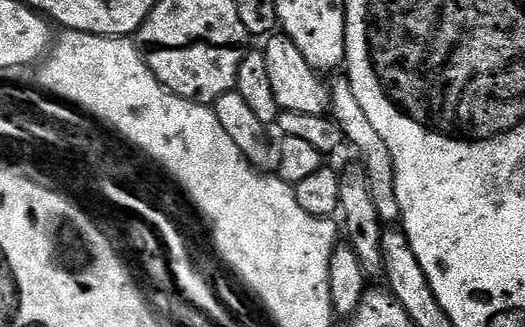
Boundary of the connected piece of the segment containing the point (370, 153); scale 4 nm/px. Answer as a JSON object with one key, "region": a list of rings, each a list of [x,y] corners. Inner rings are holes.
{"region":[[[340,77],[329,87],[331,93],[330,114],[333,116],[335,124],[343,130],[344,140],[348,144],[359,150],[358,162],[362,164],[369,187],[369,195],[372,197],[375,209],[380,215],[383,225],[395,225],[400,222],[401,201],[397,201],[397,189],[395,188],[395,171],[391,168],[391,155],[387,151],[387,146],[377,137],[373,125],[369,122],[369,117],[365,117],[365,109],[361,109],[357,97],[353,97],[353,89],[346,78]]]}

